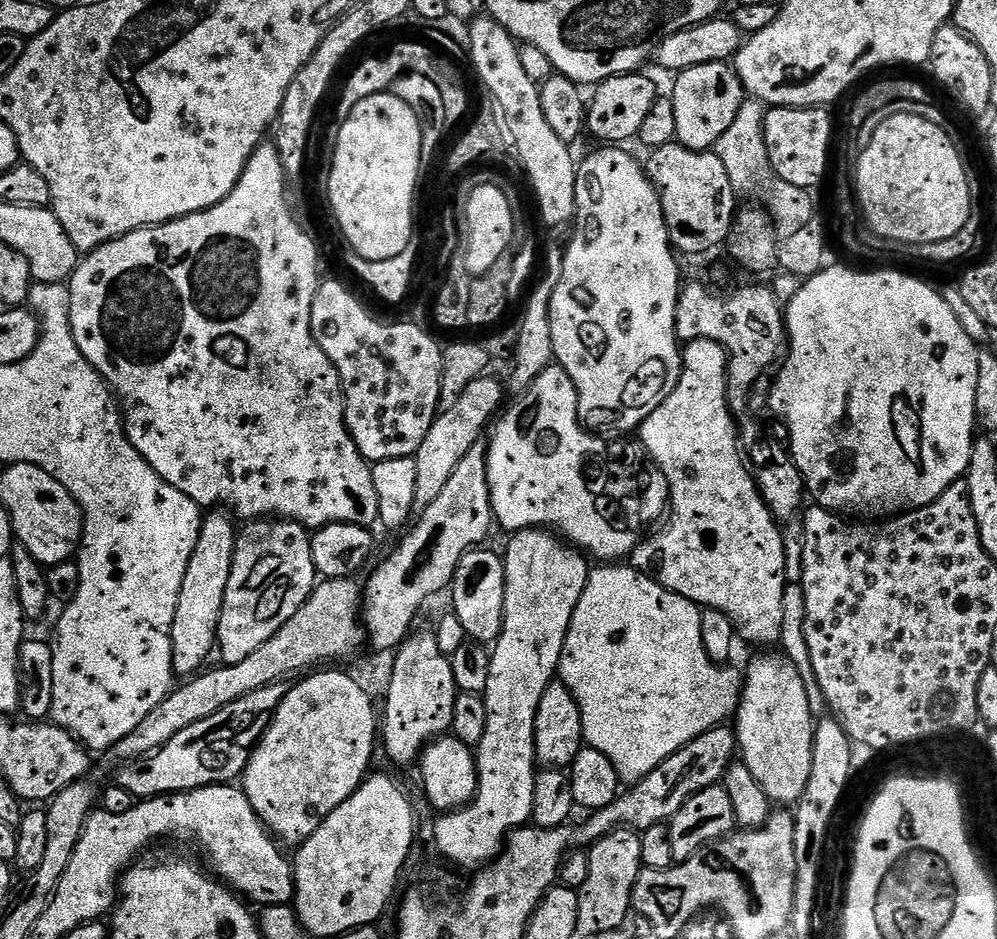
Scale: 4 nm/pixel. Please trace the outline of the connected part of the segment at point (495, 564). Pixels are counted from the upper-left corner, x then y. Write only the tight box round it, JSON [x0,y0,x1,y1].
[450,546,504,646]

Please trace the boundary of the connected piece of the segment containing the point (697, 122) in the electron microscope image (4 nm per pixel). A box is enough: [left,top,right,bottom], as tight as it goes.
[670,62,746,152]

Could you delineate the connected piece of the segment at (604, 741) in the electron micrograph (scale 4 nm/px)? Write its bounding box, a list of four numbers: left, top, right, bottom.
[558,566,742,786]

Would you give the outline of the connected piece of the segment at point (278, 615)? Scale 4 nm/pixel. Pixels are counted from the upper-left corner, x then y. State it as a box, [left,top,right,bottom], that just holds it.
[216,518,318,664]

